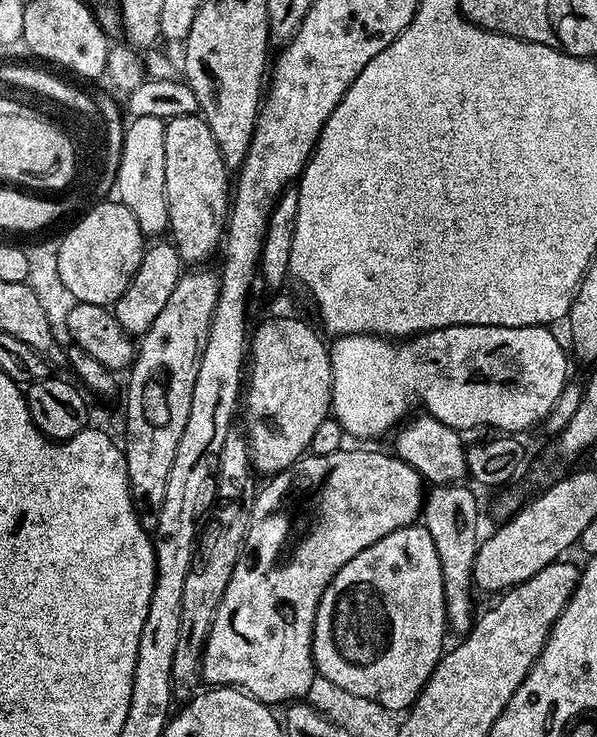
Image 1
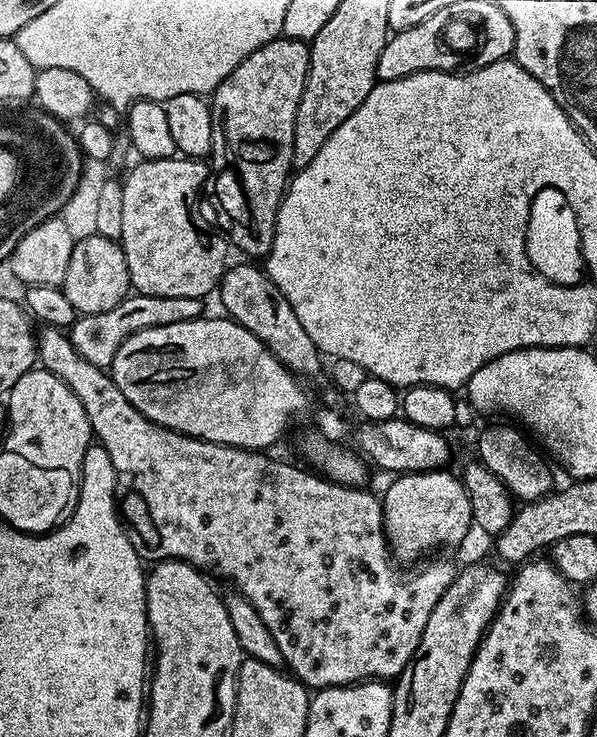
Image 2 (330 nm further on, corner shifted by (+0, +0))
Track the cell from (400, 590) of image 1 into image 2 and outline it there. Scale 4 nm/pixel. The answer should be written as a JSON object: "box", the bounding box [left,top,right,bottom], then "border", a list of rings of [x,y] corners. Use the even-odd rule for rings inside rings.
{"box":[382,470,473,561],"border":[[[441,470],[439,472],[410,472],[410,473],[407,473],[407,474],[400,474],[400,475],[397,475],[395,477],[395,479],[393,480],[396,480],[393,482],[392,485],[389,486],[388,489],[385,490],[385,492],[382,492],[382,503],[384,505],[384,535],[387,536],[388,538],[388,547],[393,555],[393,557],[395,557],[395,559],[397,561],[400,561],[400,560],[416,560],[419,558],[419,556],[424,556],[424,557],[427,557],[429,554],[432,554],[432,553],[428,553],[427,552],[432,552],[435,550],[435,548],[452,548],[455,546],[455,544],[460,544],[463,542],[464,539],[467,538],[468,536],[468,528],[471,529],[473,527],[473,522],[472,522],[472,511],[470,510],[470,498],[468,497],[468,495],[466,494],[466,490],[464,489],[464,481],[463,479],[461,479],[461,477],[459,475],[456,475],[456,476],[451,476],[451,471],[448,471],[448,470]]]}

